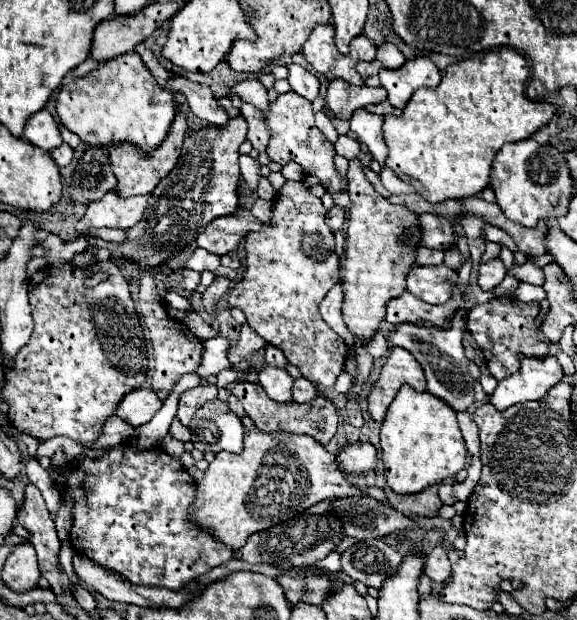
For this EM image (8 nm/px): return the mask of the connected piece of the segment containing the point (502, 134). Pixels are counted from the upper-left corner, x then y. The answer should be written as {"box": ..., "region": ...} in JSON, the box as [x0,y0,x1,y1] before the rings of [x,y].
{"box":[382,46,556,202],"region":[[[508,46],[492,48],[484,52],[482,58],[468,58],[450,64],[436,88],[418,88],[418,92],[414,92],[402,116],[384,118],[382,130],[390,150],[386,166],[392,168],[400,180],[410,182],[418,194],[432,202],[462,200],[480,194],[488,186],[490,166],[502,144],[530,138],[536,130],[546,126],[556,112],[556,106],[548,102],[532,102],[526,98],[524,90],[528,76],[530,68],[526,58]]]}

